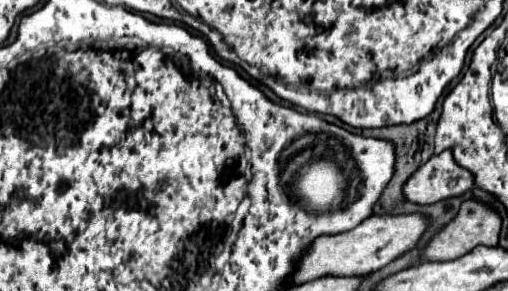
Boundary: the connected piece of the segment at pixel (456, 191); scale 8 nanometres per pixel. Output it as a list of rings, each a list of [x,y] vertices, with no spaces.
[[[451,150],[431,156],[407,182],[405,198],[415,204],[435,204],[445,198],[461,196],[475,188],[475,176],[459,166]]]

